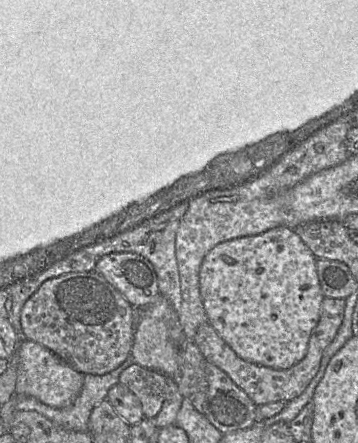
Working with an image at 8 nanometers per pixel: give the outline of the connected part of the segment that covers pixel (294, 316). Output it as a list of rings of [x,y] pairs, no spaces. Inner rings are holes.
[[[288,227],[216,245],[205,256],[199,272],[207,322],[243,360],[276,370],[291,368],[307,353],[325,298],[316,260],[295,230]]]

